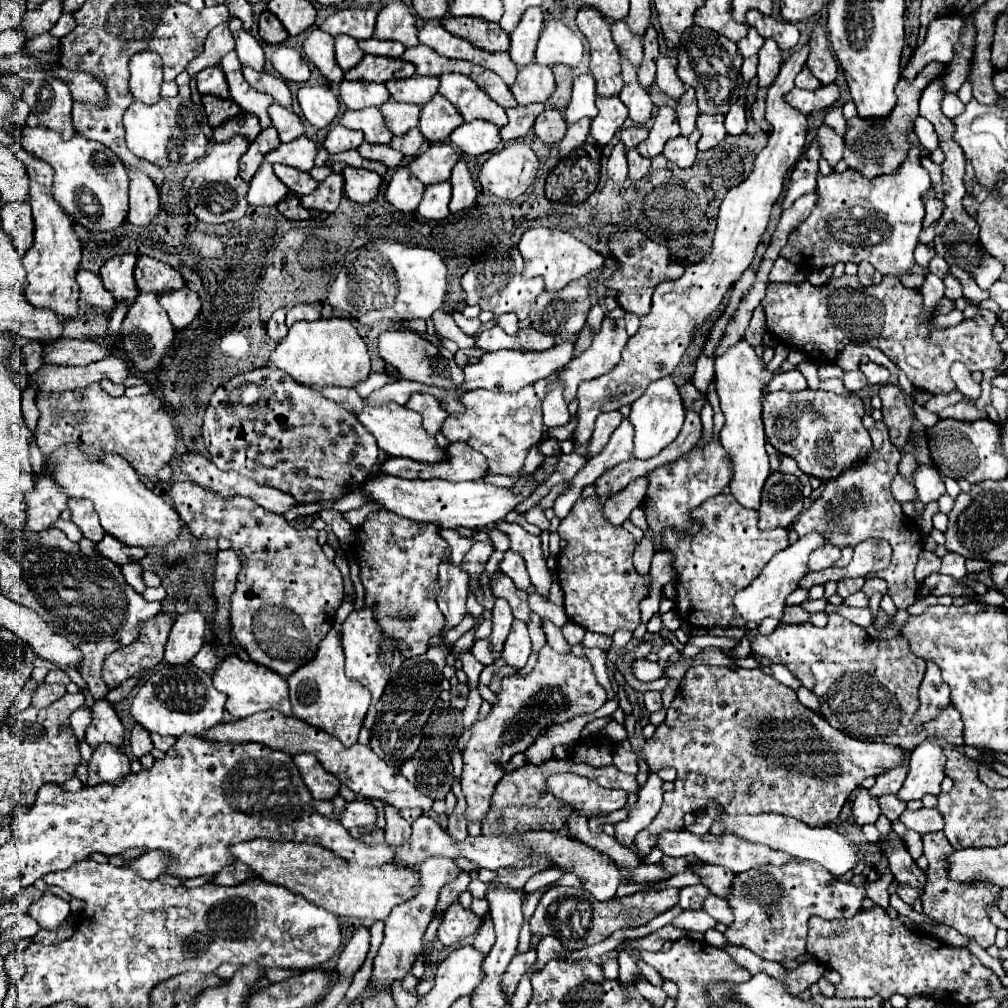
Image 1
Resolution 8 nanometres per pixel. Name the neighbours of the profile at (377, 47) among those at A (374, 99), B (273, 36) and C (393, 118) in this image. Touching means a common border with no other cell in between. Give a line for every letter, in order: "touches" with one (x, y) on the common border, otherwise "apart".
A: apart
B: apart
C: apart

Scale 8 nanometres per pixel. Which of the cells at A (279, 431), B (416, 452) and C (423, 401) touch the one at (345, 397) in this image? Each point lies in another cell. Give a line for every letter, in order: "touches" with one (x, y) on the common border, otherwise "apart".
A: touches (337, 403)
B: touches (361, 409)
C: apart

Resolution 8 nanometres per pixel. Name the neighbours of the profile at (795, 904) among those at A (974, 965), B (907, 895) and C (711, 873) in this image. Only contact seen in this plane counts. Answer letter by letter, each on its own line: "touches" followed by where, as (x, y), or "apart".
A: touches (824, 918)
B: apart
C: touches (729, 885)

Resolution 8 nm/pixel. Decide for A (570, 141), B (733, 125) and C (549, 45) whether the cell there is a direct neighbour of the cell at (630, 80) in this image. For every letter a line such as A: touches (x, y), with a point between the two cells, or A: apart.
A: apart
B: apart
C: apart

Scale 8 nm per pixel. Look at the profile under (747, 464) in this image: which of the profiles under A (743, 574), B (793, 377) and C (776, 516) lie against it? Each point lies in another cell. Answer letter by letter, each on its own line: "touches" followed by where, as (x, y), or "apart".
A: touches (740, 503)
B: touches (769, 381)
C: touches (761, 495)

